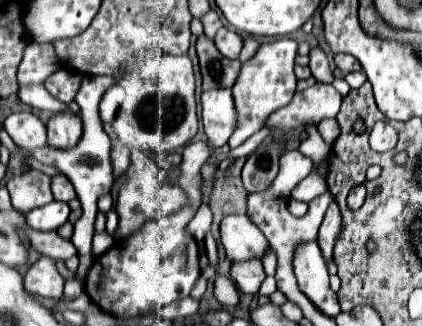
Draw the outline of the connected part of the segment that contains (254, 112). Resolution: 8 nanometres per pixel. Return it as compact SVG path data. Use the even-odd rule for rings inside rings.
M283 37L271 43L263 43L253 55L253 59L243 63L241 73L233 85L233 97L239 111L239 125L229 139L229 147L239 147L241 143L245 143L255 131L263 127L265 119L273 111L285 107L293 99L297 87L297 77L293 73L295 55L297 55L297 41Z

